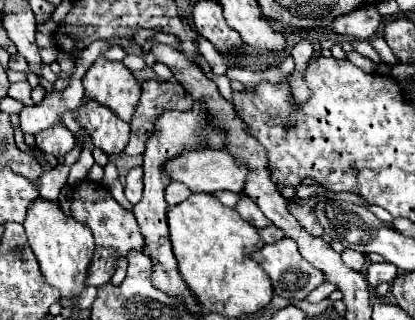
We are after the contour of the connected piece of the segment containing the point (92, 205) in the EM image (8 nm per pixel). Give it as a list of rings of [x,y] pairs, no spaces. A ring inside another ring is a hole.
[[[82,182],[80,186],[76,186],[72,190],[74,200],[72,200],[72,216],[78,222],[84,222],[94,236],[94,260],[90,262],[90,272],[86,272],[86,286],[102,286],[106,282],[110,282],[114,270],[116,270],[116,260],[120,256],[126,256],[128,250],[142,250],[144,246],[144,238],[140,234],[138,222],[134,218],[132,212],[124,210],[110,194],[110,190],[106,190],[102,184],[96,182]]]

